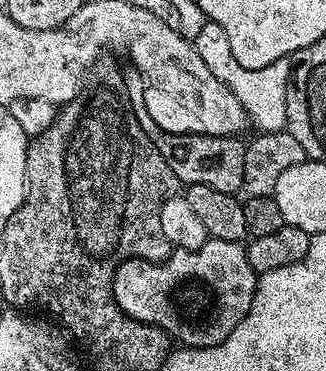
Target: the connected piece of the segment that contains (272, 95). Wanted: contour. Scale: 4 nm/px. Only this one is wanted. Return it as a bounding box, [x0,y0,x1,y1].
[193,21,291,133]

